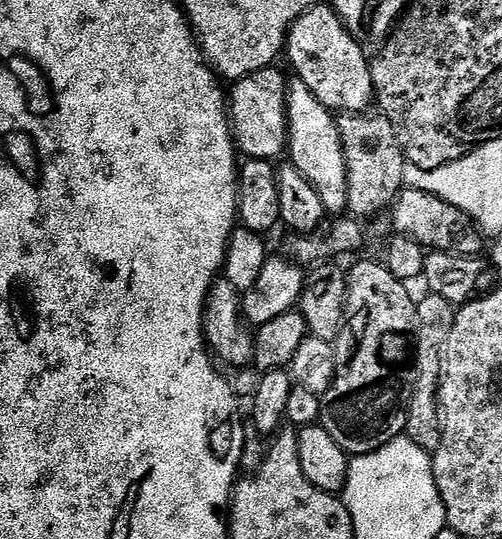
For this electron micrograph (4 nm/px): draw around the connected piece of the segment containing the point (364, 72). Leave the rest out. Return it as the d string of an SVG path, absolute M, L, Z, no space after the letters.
M338 16L333 18L306 18L300 19L289 33L289 56L291 64L295 67L298 79L320 100L324 108L334 110L336 113L347 111L347 114L363 114L372 107L375 87L371 81L371 65L369 56L363 53L363 48L358 39L352 36L344 27Z

